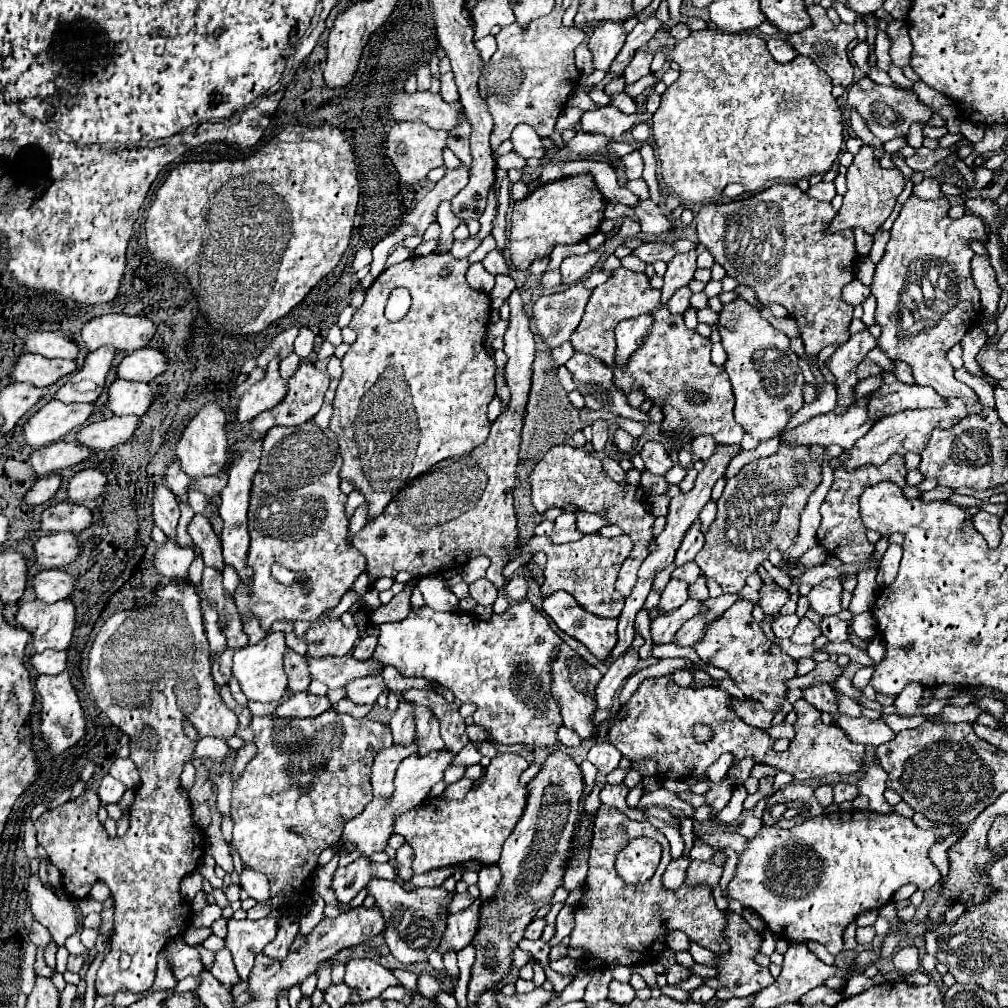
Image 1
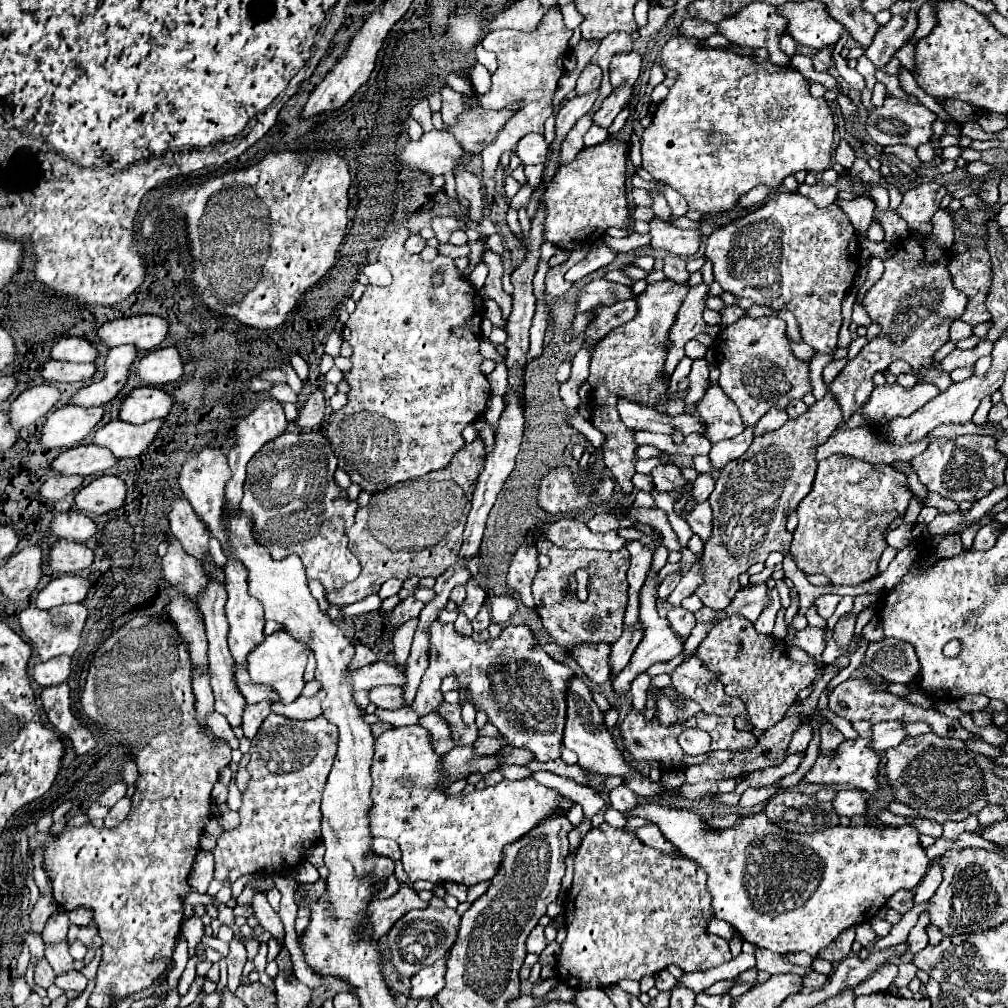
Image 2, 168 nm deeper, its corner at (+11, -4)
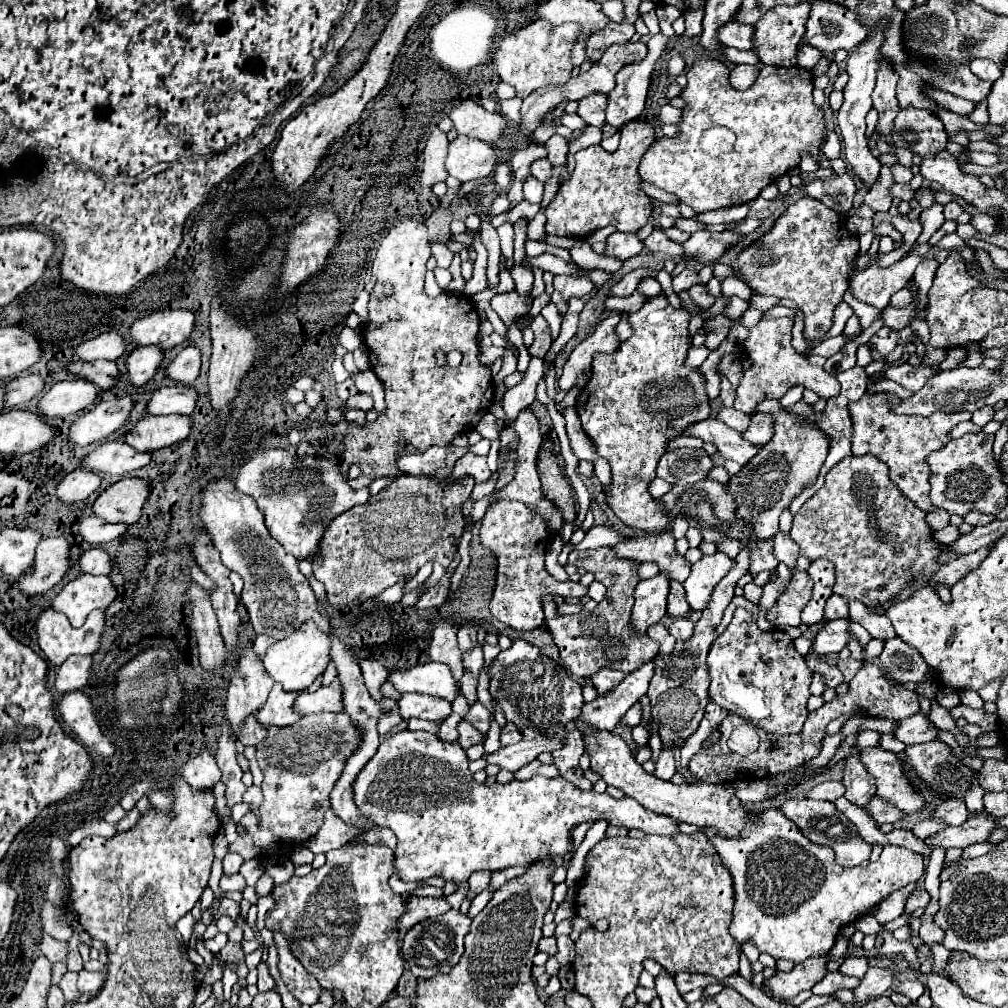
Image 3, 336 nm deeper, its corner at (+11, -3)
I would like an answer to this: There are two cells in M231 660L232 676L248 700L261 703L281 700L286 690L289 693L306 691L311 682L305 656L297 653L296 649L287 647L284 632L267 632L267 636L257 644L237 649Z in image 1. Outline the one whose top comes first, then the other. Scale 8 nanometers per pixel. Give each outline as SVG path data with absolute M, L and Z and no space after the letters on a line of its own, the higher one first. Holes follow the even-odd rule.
M269 631L257 644L237 649L232 656L232 676L238 681L248 700L273 702L281 700L287 690L288 677L283 668L283 657L287 649L284 632Z
M287 647L283 657L283 668L288 677L287 690L289 693L308 689L311 681L305 656L297 653L296 649Z

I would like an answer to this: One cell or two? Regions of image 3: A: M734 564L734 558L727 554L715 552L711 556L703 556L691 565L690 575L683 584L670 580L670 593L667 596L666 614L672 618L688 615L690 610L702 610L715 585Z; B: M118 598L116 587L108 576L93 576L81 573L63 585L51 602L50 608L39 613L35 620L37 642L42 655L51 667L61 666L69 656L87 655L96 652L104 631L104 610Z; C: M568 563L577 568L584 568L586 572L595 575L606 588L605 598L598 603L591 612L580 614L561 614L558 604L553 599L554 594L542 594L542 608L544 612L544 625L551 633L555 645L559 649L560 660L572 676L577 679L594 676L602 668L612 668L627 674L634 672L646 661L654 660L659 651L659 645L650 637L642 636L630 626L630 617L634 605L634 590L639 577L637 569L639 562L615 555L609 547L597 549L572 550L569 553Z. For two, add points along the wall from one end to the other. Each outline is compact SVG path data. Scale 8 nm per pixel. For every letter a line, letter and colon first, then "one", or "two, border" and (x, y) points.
A: two, border (682, 584), (684, 597), (690, 609)
B: two, border (49, 608), (62, 612), (75, 627), (81, 626), (86, 617), (95, 608), (103, 610)
C: one

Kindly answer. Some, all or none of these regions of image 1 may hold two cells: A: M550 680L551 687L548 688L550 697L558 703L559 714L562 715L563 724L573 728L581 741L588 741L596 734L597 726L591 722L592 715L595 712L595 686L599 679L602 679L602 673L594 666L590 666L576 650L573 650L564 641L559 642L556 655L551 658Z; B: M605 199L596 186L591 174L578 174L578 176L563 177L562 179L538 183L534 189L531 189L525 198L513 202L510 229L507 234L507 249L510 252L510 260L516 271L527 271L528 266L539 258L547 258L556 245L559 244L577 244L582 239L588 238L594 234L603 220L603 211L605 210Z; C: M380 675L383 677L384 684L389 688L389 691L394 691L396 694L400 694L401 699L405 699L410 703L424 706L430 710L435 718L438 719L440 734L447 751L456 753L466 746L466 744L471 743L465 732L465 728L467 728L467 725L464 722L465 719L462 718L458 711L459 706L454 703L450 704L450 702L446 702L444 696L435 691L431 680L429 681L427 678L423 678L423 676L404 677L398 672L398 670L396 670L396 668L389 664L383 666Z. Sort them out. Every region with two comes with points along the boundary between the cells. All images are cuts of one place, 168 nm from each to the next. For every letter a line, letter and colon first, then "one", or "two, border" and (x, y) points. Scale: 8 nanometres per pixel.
A: one
B: one
C: two, border (432, 688), (417, 689), (411, 687), (405, 689), (400, 694)

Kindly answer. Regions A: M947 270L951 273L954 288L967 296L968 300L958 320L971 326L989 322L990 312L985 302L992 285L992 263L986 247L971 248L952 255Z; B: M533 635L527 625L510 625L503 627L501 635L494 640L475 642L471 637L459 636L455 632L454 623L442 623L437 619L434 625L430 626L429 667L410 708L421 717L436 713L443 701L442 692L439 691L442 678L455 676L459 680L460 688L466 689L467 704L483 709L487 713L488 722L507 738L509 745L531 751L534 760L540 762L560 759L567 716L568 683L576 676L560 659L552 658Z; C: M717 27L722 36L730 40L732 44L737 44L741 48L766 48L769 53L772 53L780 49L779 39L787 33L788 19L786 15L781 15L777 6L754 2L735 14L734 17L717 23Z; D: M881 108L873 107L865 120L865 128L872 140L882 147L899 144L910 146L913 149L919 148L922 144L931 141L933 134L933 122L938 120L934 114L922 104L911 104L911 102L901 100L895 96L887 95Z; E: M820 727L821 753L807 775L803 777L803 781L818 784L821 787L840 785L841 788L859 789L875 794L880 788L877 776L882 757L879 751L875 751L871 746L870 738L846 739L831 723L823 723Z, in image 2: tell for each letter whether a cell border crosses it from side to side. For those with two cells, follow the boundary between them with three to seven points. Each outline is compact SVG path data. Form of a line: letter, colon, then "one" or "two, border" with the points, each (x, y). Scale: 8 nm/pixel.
A: one
B: one
C: one
D: one
E: two, border (846, 739), (838, 746), (837, 751), (832, 756), (821, 753)

